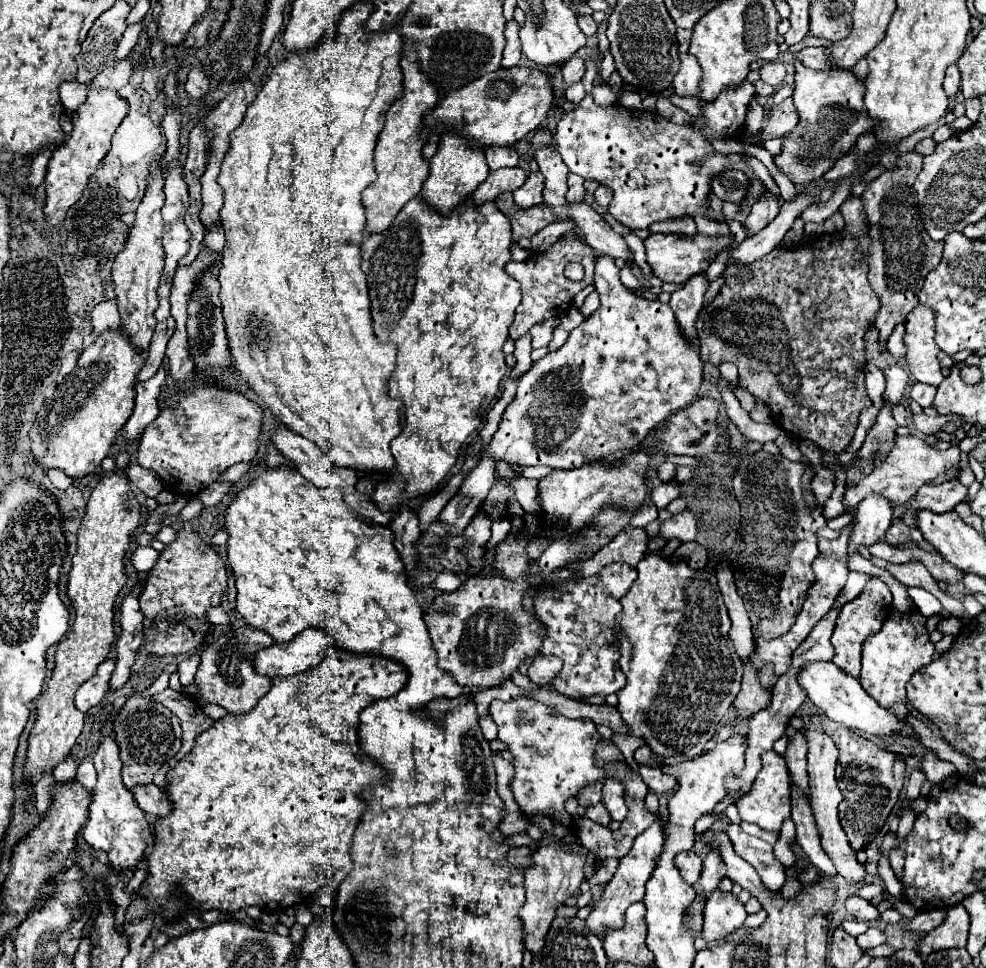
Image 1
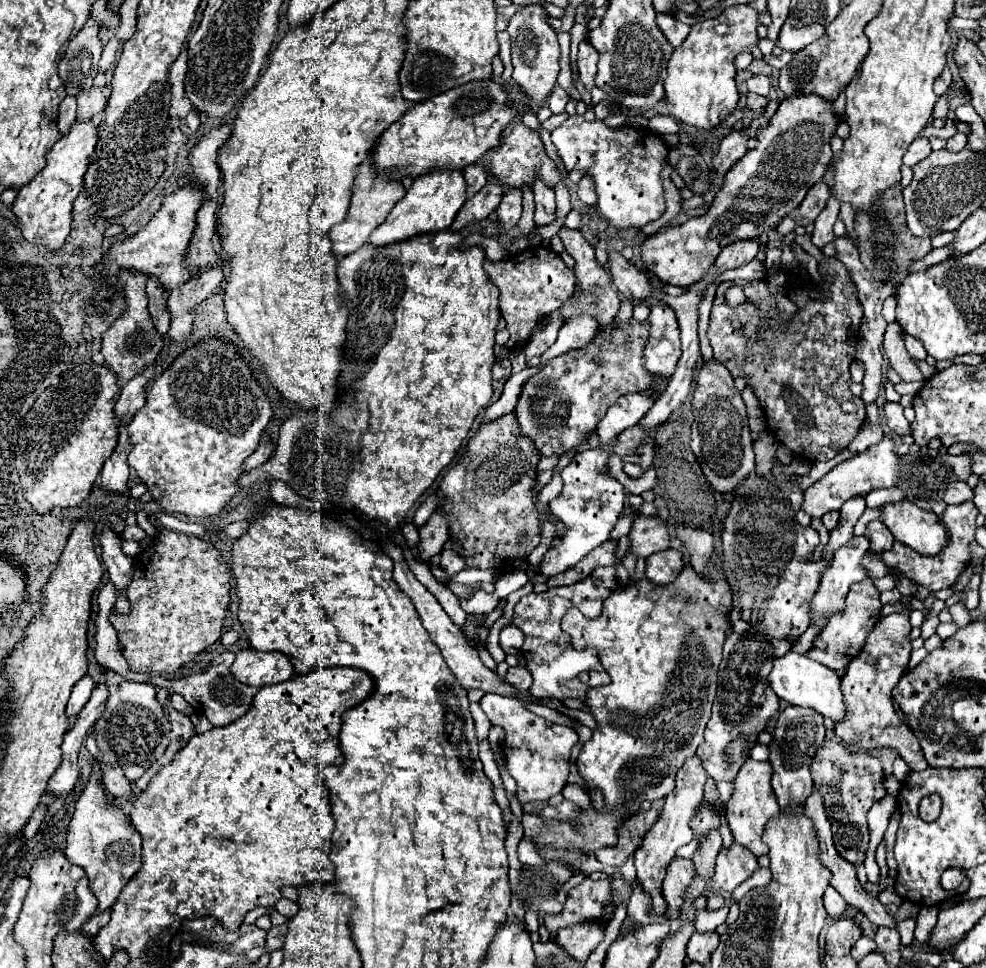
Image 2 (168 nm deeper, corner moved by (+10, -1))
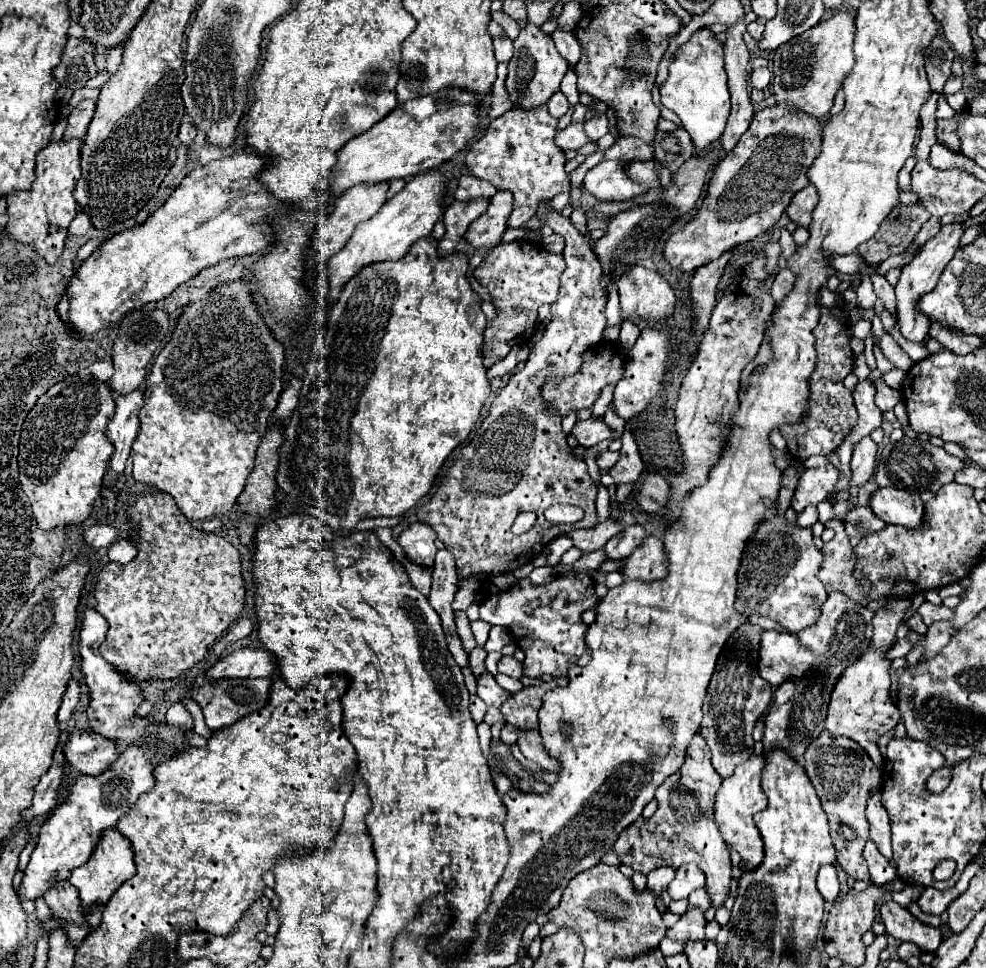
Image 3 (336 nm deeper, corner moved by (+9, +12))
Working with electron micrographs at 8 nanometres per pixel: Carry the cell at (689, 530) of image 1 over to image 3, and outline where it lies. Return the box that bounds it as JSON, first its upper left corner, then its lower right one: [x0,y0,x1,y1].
[606,525,646,559]

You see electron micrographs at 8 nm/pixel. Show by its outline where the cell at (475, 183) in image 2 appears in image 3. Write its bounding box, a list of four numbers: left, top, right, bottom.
[454,175,496,201]

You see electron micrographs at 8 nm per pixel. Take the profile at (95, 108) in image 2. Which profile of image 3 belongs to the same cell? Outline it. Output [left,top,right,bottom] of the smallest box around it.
[64,99,96,139]

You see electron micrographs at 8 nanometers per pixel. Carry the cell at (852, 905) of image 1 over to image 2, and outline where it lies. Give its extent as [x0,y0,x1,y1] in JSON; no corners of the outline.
[823,886,847,918]

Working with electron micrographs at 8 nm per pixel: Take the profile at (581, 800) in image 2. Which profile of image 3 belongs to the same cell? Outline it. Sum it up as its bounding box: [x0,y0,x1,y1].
[516,731,562,775]

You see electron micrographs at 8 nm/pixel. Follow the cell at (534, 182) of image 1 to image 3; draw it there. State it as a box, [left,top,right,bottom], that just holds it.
[466,191,512,249]

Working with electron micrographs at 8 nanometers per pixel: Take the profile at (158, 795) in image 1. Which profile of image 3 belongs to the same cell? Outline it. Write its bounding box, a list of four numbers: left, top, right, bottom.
[64,729,120,775]

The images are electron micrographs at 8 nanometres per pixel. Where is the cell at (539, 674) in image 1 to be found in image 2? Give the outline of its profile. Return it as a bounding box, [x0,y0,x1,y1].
[505,666,531,692]

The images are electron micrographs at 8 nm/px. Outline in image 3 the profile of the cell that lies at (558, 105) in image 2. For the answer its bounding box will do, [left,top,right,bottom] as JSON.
[548,91,568,117]

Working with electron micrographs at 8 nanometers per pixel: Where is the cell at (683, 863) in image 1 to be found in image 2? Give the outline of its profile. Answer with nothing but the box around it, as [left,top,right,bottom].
[663,858,695,910]

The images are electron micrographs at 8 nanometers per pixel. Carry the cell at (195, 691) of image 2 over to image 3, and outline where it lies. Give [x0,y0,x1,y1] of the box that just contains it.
[192,671,270,731]

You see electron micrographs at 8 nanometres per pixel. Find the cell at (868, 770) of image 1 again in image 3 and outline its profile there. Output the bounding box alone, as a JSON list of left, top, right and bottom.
[804,731,882,885]

